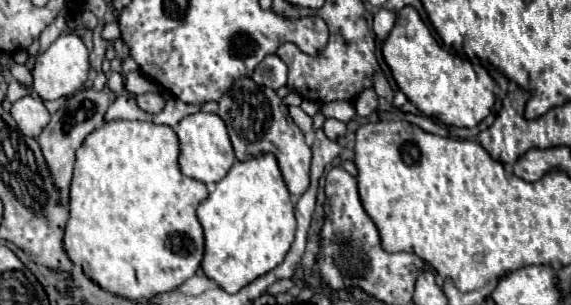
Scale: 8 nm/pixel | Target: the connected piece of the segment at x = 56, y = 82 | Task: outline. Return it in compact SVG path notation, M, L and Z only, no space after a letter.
M61 34L43 54L37 56L33 68L33 88L41 100L57 100L75 94L89 78L89 50L77 34Z

